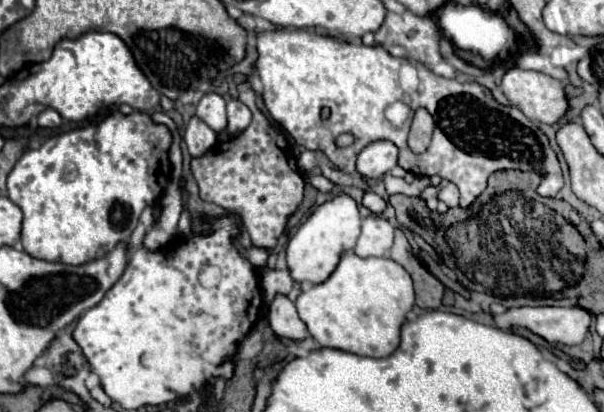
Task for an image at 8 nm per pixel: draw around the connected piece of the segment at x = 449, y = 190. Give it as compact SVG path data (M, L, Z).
M448 183L438 191L438 199L444 201L448 207L458 207L458 187L454 183Z

